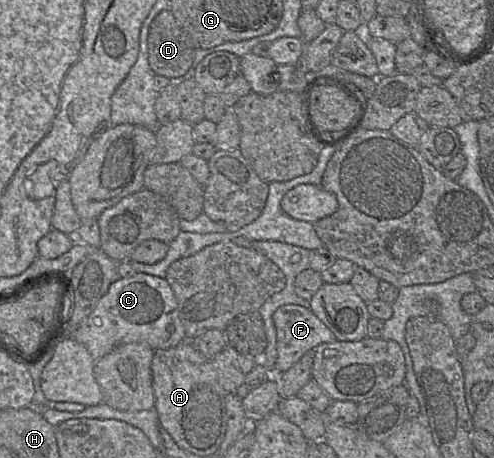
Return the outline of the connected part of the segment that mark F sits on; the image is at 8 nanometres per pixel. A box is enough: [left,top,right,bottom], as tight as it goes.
[272,304,337,376]

